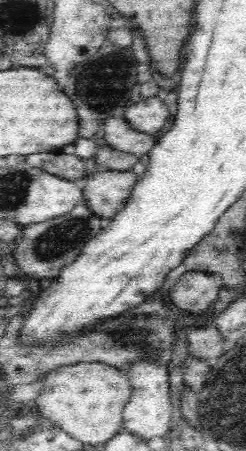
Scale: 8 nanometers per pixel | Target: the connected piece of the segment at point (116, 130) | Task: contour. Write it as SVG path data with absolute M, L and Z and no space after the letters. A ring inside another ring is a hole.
M124 116L104 119L102 131L104 131L104 139L110 147L138 157L149 153L156 142L154 136L132 129Z

